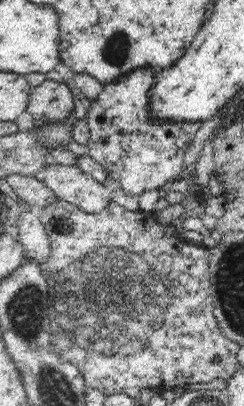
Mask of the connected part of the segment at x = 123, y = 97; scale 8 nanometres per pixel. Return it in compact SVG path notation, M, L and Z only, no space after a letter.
M149 66L135 68L130 73L115 79L113 82L105 83L103 92L88 102L85 116L89 125L88 156L101 164L110 173L115 186L122 188L127 196L135 194L139 196L145 190L153 188L165 191L172 180L182 179L184 174L183 158L185 150L189 148L195 139L195 134L201 126L201 121L163 121L153 117L152 108L152 86L157 82L157 74L161 72Z

